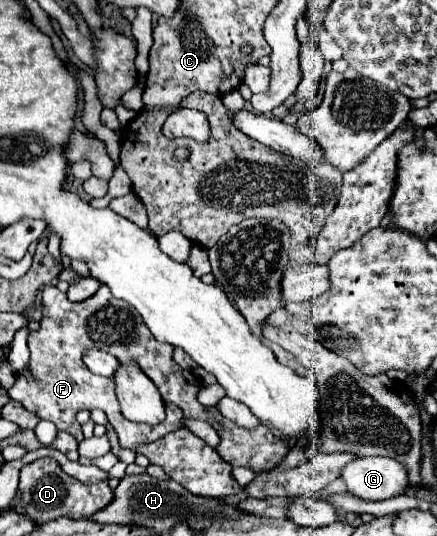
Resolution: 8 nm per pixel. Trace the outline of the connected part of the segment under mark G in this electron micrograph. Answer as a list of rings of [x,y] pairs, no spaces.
[[[355,458],[343,468],[341,478],[347,484],[347,492],[361,500],[387,500],[403,494],[407,484],[405,466],[393,458]]]

